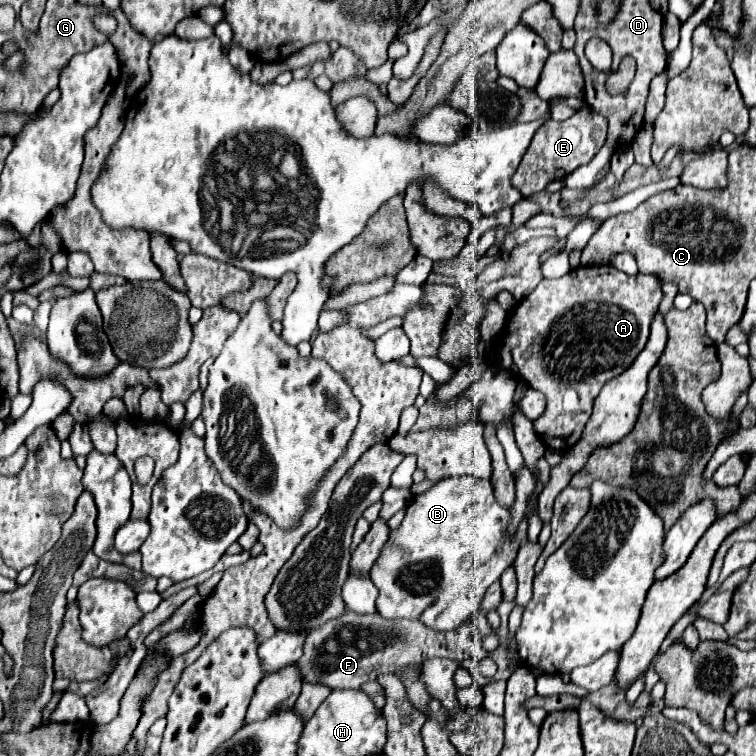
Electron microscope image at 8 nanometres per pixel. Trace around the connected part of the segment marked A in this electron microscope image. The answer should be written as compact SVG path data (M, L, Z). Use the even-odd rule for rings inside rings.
M612 264L578 266L558 280L542 280L540 288L522 300L522 310L514 308L508 314L510 322L504 326L500 338L494 340L502 350L506 346L506 364L500 366L502 370L508 370L512 376L518 376L518 380L528 382L544 394L546 410L532 424L548 448L570 450L580 440L600 388L610 378L622 374L646 346L650 324L658 312L662 298L662 280L652 274L630 276L622 270L616 270Z

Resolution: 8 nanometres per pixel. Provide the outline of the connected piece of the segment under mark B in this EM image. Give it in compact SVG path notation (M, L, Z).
M452 476L436 482L430 490L416 494L412 504L406 510L406 518L402 520L400 528L390 534L378 562L374 564L370 578L380 590L380 596L376 600L378 612L384 618L398 620L418 618L426 606L430 606L444 586L452 584L454 578L464 578L464 572L469 567L479 567L500 548L504 542L506 530L508 530L510 512L504 510L492 492L492 482L488 478L476 478L476 476Z

